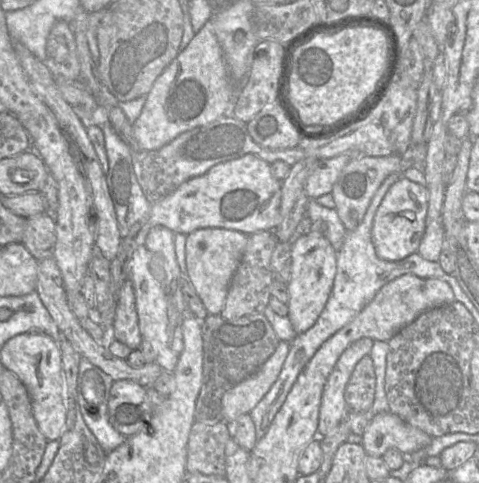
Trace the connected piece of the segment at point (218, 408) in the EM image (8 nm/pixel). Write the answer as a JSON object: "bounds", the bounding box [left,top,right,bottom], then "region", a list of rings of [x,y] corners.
{"bounds":[195,313,280,425],"region":[[[263,313],[250,314],[234,320],[208,315],[201,321],[203,339],[202,385],[196,401],[195,421],[213,425],[225,422],[222,397],[226,391],[247,379],[275,352],[280,340]]]}

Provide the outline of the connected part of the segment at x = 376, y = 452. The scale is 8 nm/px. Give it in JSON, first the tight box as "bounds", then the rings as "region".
{"bounds":[362,412,432,457],"region":[[[391,412],[371,415],[362,436],[362,446],[367,455],[374,457],[382,457],[390,448],[395,448],[403,454],[412,454],[432,441],[430,435]]]}

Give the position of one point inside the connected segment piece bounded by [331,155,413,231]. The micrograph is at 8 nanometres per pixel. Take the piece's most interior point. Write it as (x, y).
(359, 180)

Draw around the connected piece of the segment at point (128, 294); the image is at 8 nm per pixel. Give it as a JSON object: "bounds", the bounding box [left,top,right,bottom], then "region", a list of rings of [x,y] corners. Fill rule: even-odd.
{"bounds":[112,278,143,350],"region":[[[129,278],[125,280],[116,297],[112,336],[132,350],[138,349],[143,339],[139,329],[133,283]]]}

